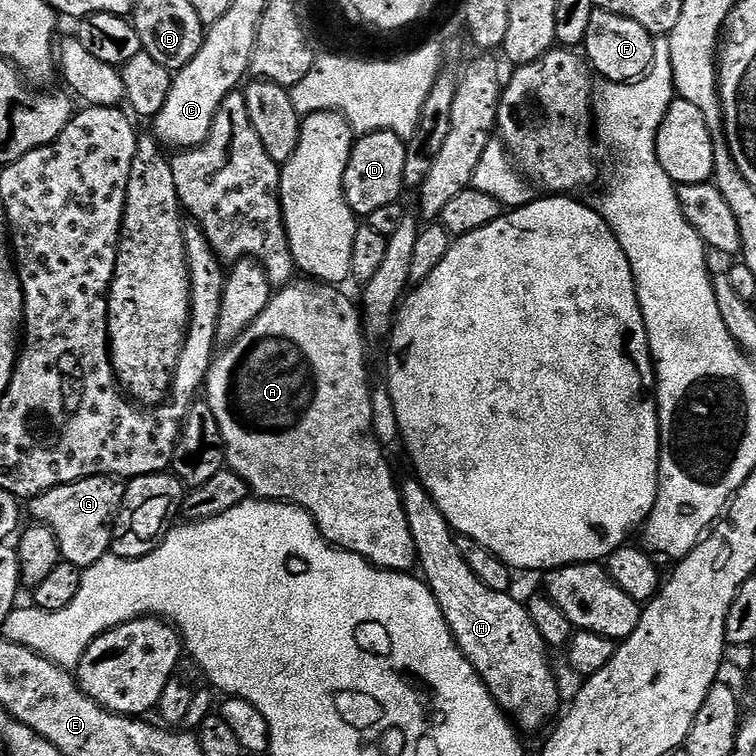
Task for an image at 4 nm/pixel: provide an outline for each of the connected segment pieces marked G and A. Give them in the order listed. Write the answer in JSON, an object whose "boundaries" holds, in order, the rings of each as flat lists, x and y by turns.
{"boundaries":[[[91,476,78,482,54,486,42,494,31,497,31,519,54,530,58,538,63,563,81,570,89,568,104,556,112,546,112,526,120,513,125,481,114,476]],[[311,278,301,279,287,286,281,287,273,295,266,310,258,314,244,333,237,340,231,341,228,348,213,359,208,379,206,381,206,403,210,410,214,410,214,418,218,418,218,430,224,439,224,455,227,467,236,472,247,482,249,489,261,500,279,500,285,504,296,504,305,508,314,518,318,530,328,543,335,548,353,552,369,560,376,568,385,568,387,572,411,573,417,567,416,547,414,534,410,534,408,519,404,513,404,503,400,500,398,480,392,477,392,468,384,457,386,448,380,444,375,436,374,426,371,422,371,396,373,385,368,384,368,356,364,353,364,340,366,333,362,323,361,313,352,305,352,300,346,293,340,292,339,287]]]}

